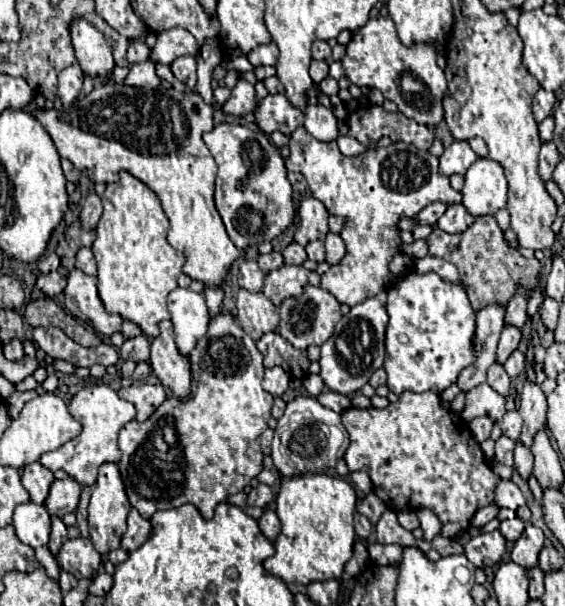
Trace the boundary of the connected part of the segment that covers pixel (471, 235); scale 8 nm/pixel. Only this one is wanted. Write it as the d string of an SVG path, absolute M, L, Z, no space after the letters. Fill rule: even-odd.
M492 215L476 219L464 233L458 235L450 235L434 227L426 241L430 247L430 255L438 255L458 267L460 279L466 283L466 287L470 287L470 303L476 311L490 303L508 303L518 285L526 285L532 293L538 283L538 275L542 269L540 261L524 259L520 251L512 249L502 239L502 229Z

